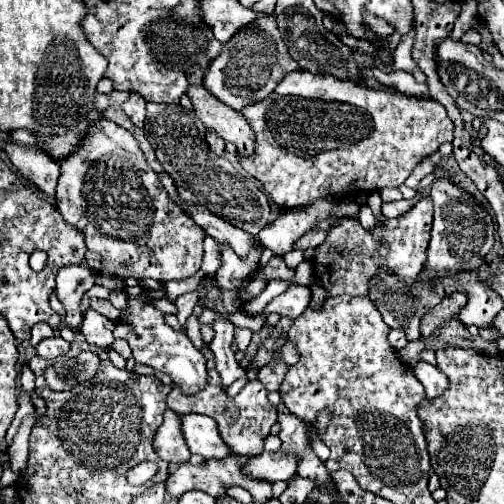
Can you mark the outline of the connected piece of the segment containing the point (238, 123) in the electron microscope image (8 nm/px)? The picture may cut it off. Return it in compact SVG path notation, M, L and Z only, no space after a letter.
M192 85L186 93L194 105L196 117L208 127L214 129L222 139L236 143L238 153L250 155L254 151L254 133L244 121L244 115L236 109L228 109L228 105L220 105L204 85Z

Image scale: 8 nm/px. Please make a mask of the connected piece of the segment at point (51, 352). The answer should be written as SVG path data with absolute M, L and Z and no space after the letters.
M50 337L36 345L36 355L42 359L56 359L60 355L66 355L70 351L70 343L66 343L62 337Z

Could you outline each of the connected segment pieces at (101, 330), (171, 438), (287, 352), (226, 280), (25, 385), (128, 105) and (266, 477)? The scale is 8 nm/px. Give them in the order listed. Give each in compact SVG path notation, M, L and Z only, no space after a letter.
M88 309L80 331L84 333L84 337L90 345L96 345L96 347L108 351L110 345L114 343L114 335L112 335L114 327L116 325L112 321L108 321L104 315L96 313L94 309Z
M166 409L162 425L156 429L154 451L170 465L180 465L190 459L188 445L184 445L184 437L180 437L180 415L172 413L172 409Z
M286 341L286 345L284 345L284 349L282 349L280 357L282 357L288 365L296 365L300 355L298 355L298 351L296 351L296 345L294 345L292 341Z
M258 236L256 238L256 246L250 251L247 259L241 264L234 261L234 252L232 249L224 249L222 252L221 267L215 274L217 283L224 289L239 290L245 281L254 274L258 267L259 258L264 250Z
M22 367L20 387L22 387L22 393L26 393L28 397L32 397L32 391L34 391L34 373L32 373L30 367Z
M132 93L132 95L130 95L130 99L122 105L122 111L130 117L130 121L132 121L136 127L142 127L142 125L144 125L146 101L144 101L138 93Z
M282 451L278 453L260 453L258 457L252 457L246 465L244 465L244 475L252 477L254 481L268 481L268 483L276 483L276 481L286 481L292 475L296 475L296 457L286 457Z

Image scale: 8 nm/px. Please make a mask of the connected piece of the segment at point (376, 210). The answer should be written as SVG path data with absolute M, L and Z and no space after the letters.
M372 192L370 194L370 196L368 197L367 199L367 202L368 206L371 208L374 216L376 217L376 219L383 223L384 222L384 217L381 213L381 206L383 204L383 201L379 195L378 192Z

